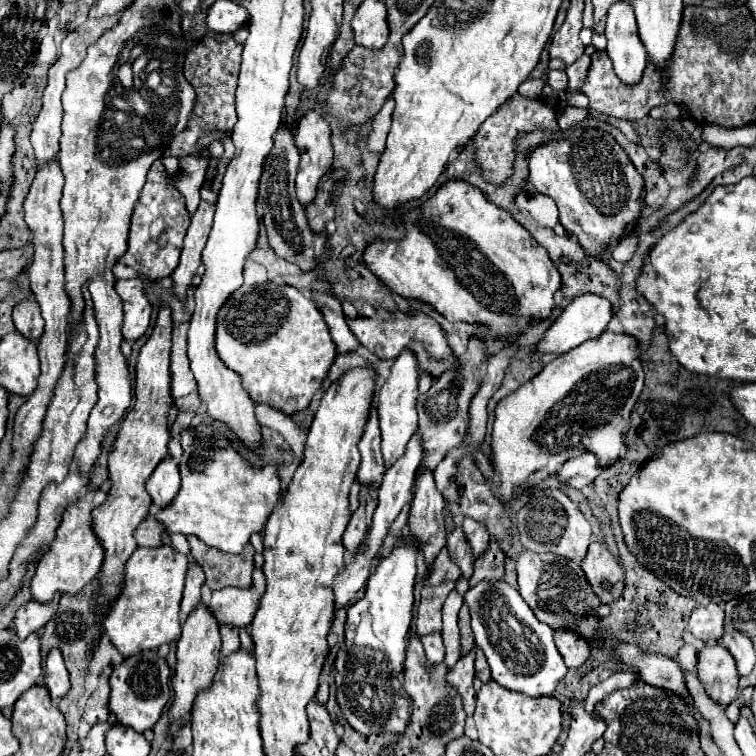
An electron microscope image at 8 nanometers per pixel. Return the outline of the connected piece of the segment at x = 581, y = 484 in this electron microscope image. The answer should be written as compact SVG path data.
M584 452L582 456L570 458L558 472L558 478L562 484L568 484L572 488L586 488L596 480L600 470L602 468L596 456L590 456L590 452Z

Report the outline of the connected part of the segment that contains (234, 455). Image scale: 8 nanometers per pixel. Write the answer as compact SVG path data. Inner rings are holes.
M200 424L196 428L182 432L182 460L180 460L180 476L182 486L176 498L154 514L154 518L164 526L166 532L184 534L184 536L196 536L206 546L218 548L222 552L240 554L244 544L248 544L250 534L260 532L272 512L272 508L280 502L280 478L276 474L276 466L264 466L262 470L250 468L240 454L214 430L210 430L206 424Z

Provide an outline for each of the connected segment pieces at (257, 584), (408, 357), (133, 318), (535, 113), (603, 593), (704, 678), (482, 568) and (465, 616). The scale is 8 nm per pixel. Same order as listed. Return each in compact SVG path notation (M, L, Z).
M254 570L250 588L224 588L212 592L210 612L216 616L220 624L244 628L252 622L258 610L262 590L264 590L262 570Z
M404 352L404 354L400 354L400 358L396 358L390 378L384 382L384 386L380 388L380 392L376 396L380 430L382 430L382 456L384 456L386 470L404 454L408 440L416 432L416 426L418 426L418 414L416 414L418 378L420 378L420 372L416 370L416 358L412 358L412 354L408 354L408 352Z
M142 276L132 280L116 280L116 292L124 302L124 324L122 334L126 340L136 342L150 324L152 304L146 298L148 282Z
M516 94L512 102L500 106L500 110L480 126L476 138L474 138L474 158L476 164L480 166L482 178L492 184L504 184L508 178L514 174L514 158L516 158L516 138L522 132L532 132L532 130L550 130L558 132L558 110L548 106L546 98L528 98L522 94Z
M596 540L588 546L584 560L580 562L592 592L600 598L600 604L616 602L624 592L624 568L610 554L604 542Z
M716 642L706 644L698 652L698 678L702 682L704 692L722 708L738 696L738 670L734 658L728 654L726 648L718 646Z
M492 538L488 550L474 560L474 574L470 578L470 586L482 580L496 580L496 578L504 578L504 552Z
M465 602L458 614L458 626L460 630L460 654L466 656L474 648L474 638L472 638L469 608Z

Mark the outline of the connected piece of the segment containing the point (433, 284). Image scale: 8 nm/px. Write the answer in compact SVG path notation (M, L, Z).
M460 180L446 182L438 194L406 214L406 238L402 242L376 242L368 246L364 260L392 292L432 306L450 322L482 324L490 328L498 340L522 334L530 320L548 318L556 306L554 294L562 286L560 272L532 234L506 210L488 202L478 188Z

